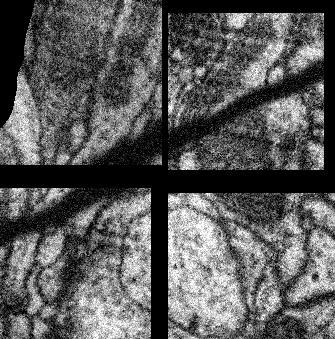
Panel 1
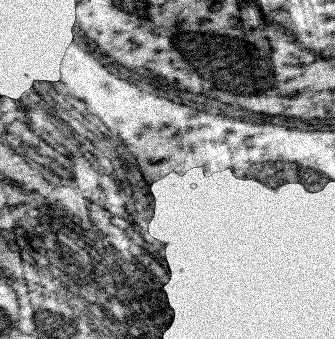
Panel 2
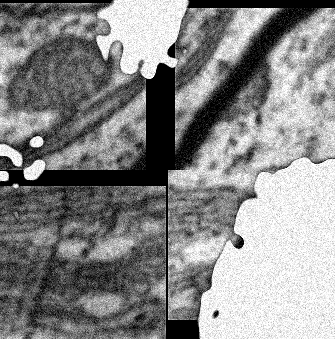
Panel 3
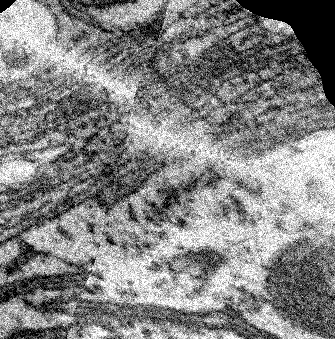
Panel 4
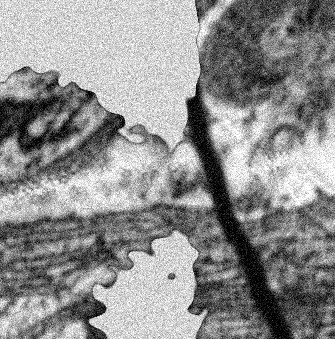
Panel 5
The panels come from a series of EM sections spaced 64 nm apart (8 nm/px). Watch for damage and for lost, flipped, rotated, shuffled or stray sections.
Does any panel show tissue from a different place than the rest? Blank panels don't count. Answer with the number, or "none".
1

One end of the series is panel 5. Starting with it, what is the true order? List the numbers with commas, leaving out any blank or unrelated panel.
5, 4, 2, 3

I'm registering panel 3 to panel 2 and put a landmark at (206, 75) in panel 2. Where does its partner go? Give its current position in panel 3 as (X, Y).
(50, 106)

